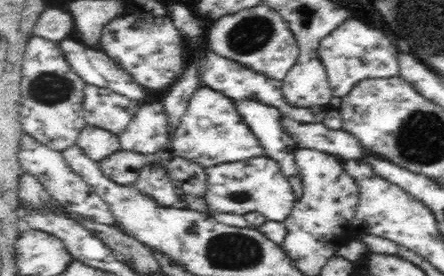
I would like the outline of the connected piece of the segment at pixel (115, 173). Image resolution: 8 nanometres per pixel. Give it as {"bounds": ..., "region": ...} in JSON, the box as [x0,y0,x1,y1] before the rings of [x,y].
{"bounds":[98,150,171,186],"region":[[[119,150],[109,155],[108,158],[98,161],[98,164],[109,179],[126,186],[135,183],[141,168],[147,164],[164,162],[169,157],[171,155],[167,150],[149,155]]]}

